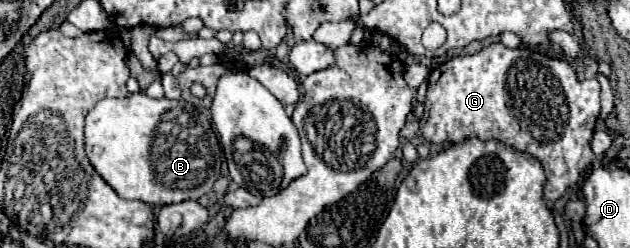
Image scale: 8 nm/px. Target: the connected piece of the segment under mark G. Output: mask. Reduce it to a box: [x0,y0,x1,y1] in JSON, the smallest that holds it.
[421,43,599,201]

